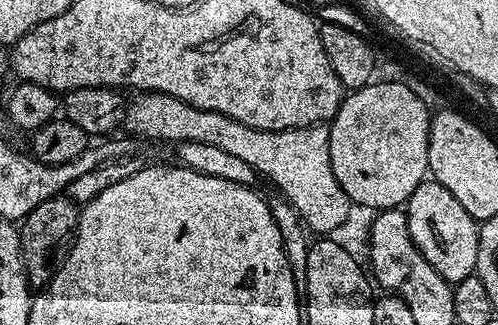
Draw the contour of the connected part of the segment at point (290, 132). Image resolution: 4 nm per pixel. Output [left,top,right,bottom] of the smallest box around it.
[125,92,353,235]

